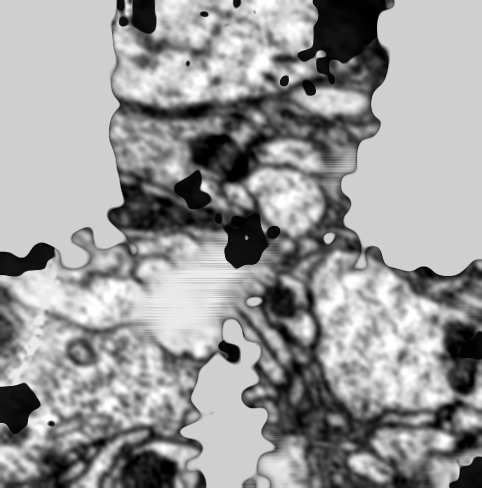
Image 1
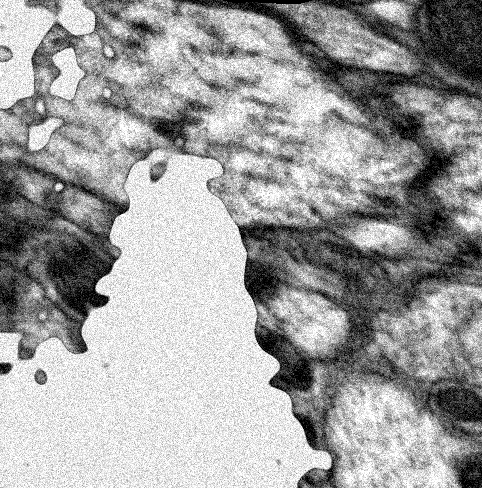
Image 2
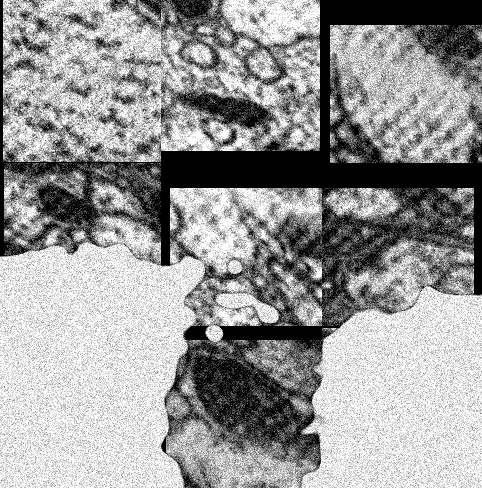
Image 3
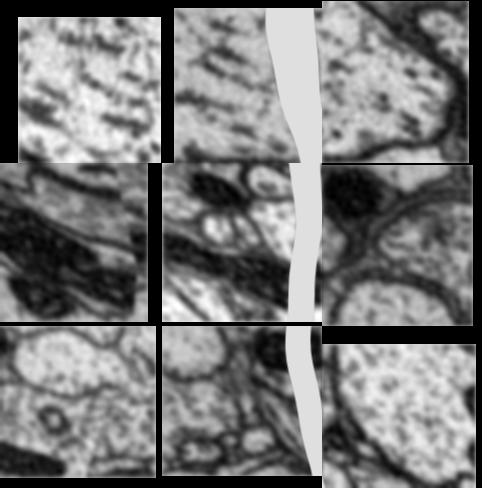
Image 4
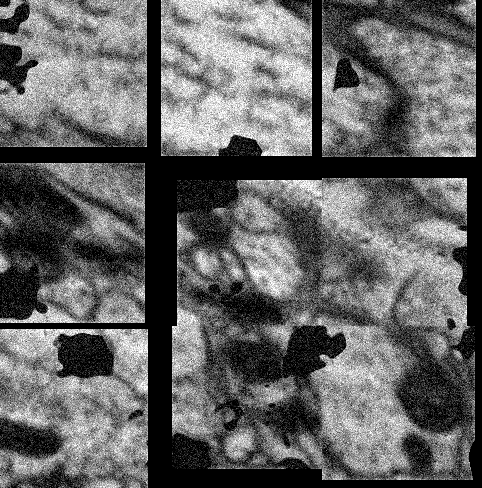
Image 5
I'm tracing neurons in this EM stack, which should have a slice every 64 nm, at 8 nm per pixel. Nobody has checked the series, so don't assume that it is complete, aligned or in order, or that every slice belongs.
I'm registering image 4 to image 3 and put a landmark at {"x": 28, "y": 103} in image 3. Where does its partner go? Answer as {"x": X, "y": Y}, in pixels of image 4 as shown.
{"x": 196, "y": 99}

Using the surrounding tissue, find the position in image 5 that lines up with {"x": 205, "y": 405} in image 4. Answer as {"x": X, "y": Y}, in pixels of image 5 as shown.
{"x": 194, "y": 410}

